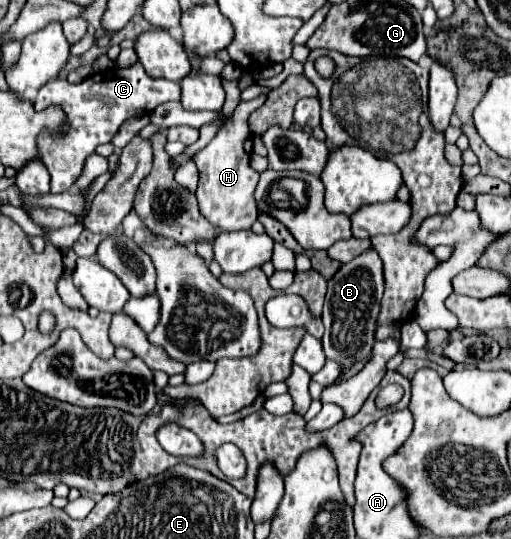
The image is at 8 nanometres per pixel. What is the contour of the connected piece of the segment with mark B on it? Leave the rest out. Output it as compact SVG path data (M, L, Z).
M367 249L357 255L353 261L339 267L339 271L329 279L325 307L323 307L323 351L329 359L339 361L343 371L347 371L353 361L363 359L371 353L375 343L375 329L377 329L377 315L379 303L383 297L383 263L377 251Z

